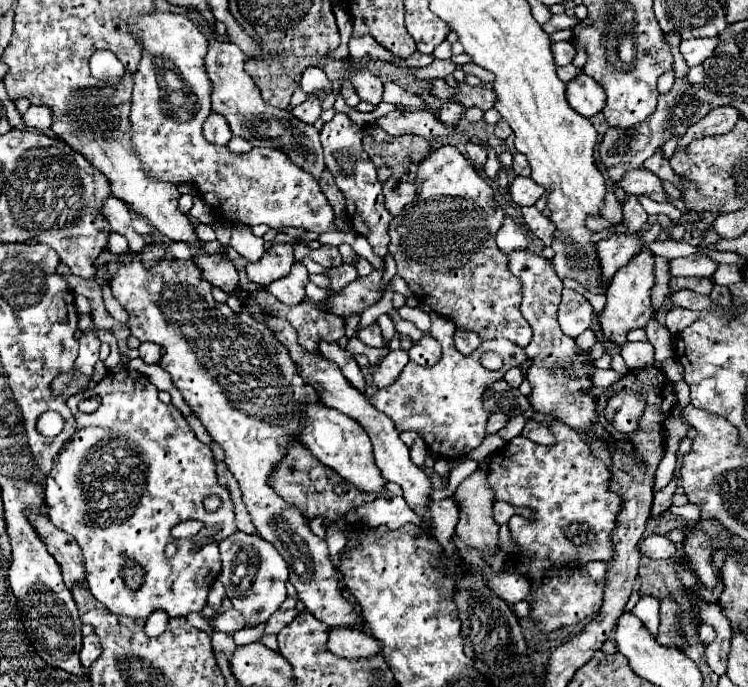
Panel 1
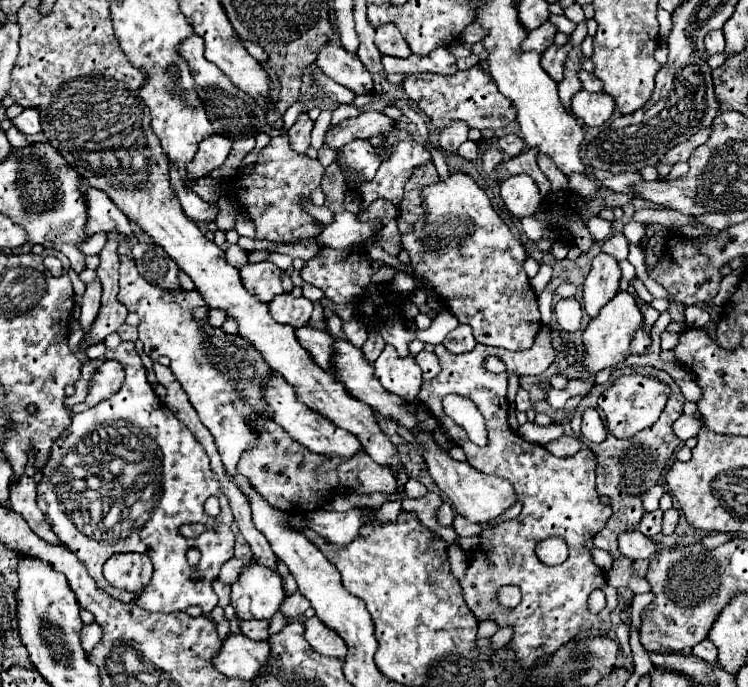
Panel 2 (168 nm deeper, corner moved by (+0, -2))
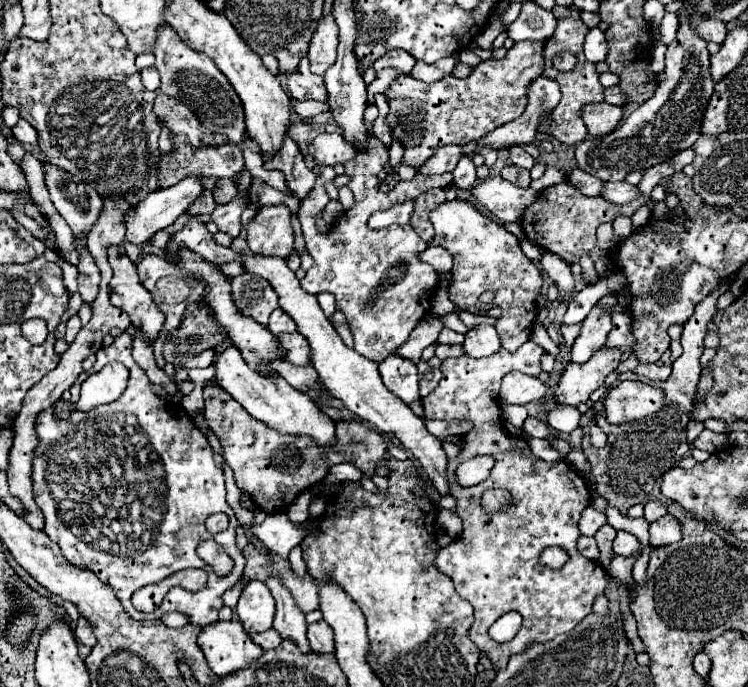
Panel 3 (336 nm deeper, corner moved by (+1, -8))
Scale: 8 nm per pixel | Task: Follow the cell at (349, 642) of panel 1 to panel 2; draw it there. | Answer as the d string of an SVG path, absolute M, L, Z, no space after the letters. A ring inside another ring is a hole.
M316 616L306 620L304 638L308 640L308 644L316 652L320 652L324 656L336 656L336 658L344 658L346 656L344 640L336 632L332 632L330 628L326 628Z

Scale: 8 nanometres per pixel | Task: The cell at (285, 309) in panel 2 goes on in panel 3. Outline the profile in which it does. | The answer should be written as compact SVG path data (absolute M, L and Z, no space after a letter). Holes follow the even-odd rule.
M281 308L273 310L267 328L273 334L283 334L283 332L297 332L297 324L293 322L293 318L289 318L289 314L285 314Z

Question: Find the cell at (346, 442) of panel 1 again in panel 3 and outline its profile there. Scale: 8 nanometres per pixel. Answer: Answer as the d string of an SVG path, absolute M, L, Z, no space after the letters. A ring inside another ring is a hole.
M229 346L225 352L215 356L215 382L227 390L253 418L265 422L269 428L277 430L279 434L289 436L309 436L313 438L321 448L335 448L337 436L335 436L335 424L333 420L321 412L307 394L297 392L291 388L281 376L273 372L259 372L249 368L249 364L243 360L241 352L235 346Z

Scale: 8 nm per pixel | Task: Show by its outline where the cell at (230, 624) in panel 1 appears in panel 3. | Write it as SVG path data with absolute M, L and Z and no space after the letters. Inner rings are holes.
M271 628L271 630L265 630L265 632L259 632L259 634L253 634L251 640L255 644L259 644L263 650L269 650L273 646L279 646L281 644L281 636Z

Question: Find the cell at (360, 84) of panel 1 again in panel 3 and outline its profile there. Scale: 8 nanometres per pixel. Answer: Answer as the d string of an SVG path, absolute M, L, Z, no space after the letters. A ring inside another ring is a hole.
M323 16L321 24L317 26L311 46L309 46L309 62L313 66L313 72L323 76L335 62L335 50L337 50L337 26L333 22L333 16Z

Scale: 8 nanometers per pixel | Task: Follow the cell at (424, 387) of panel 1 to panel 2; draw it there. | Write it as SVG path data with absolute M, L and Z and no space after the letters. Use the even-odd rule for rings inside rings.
M546 326L540 328L538 336L534 338L534 344L532 348L524 350L524 352L512 352L512 350L506 350L506 348L494 348L494 346L484 346L484 344L476 344L476 348L472 352L466 352L466 354L450 354L442 344L436 346L436 356L442 364L442 372L432 380L432 382L424 382L422 384L422 390L418 394L418 400L430 410L430 414L440 422L440 426L444 428L446 436L466 448L466 460L472 468L484 472L484 474L492 474L492 476L500 476L500 478L506 478L514 484L516 488L516 494L518 494L518 500L522 504L522 512L512 518L512 520L504 520L496 526L486 526L478 536L482 538L478 548L474 548L470 552L470 558L468 558L468 568L466 568L466 574L460 578L460 586L464 590L464 600L468 604L468 608L472 610L472 614L476 616L476 620L494 620L498 624L498 628L506 628L506 626L512 626L514 628L514 634L512 634L512 640L506 648L510 648L518 660L518 664L522 668L532 668L532 664L542 658L542 656L548 656L550 652L554 652L556 648L560 648L562 644L566 644L570 638L574 638L578 632L584 632L584 630L590 630L590 628L598 628L598 630L604 630L608 632L612 628L612 622L610 622L610 614L612 610L618 606L618 596L616 596L616 590L606 582L606 576L604 572L596 566L590 556L590 550L584 546L586 538L594 536L596 532L600 532L608 518L610 518L610 506L602 506L600 504L600 496L596 492L596 484L594 484L594 478L596 478L596 458L594 454L588 450L588 448L582 448L576 456L572 458L556 458L552 456L544 446L538 446L538 444L530 444L526 442L522 436L518 436L516 432L512 432L508 426L508 411L509 405L506 398L507 393L507 375L508 372L516 372L520 376L540 376L546 372L546 368L554 362L554 346L552 346L552 340L550 340L550 330ZM488 356L498 356L508 372L504 374L490 374L486 368L484 368L484 360ZM446 394L460 394L460 396L466 396L470 398L478 410L482 412L482 416L486 418L486 428L488 428L488 446L486 448L480 448L476 446L472 440L468 440L466 432L462 430L462 426L458 426L456 422L452 422L452 418L448 418L442 410L442 398ZM550 536L560 536L568 542L568 548L570 548L570 558L568 562L560 564L560 566L546 566L542 564L538 558L536 558L536 544L540 540L546 540ZM502 586L518 586L522 590L522 604L514 610L508 610L504 606L500 606L498 602L498 590ZM592 590L602 590L606 594L606 606L600 614L592 614L588 610L588 596Z

